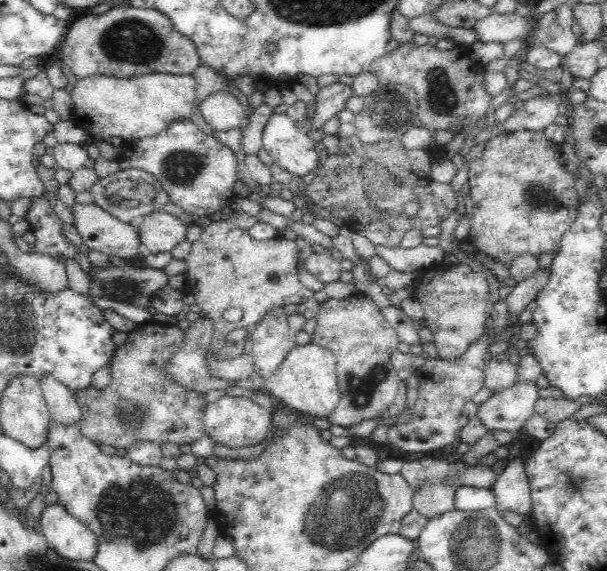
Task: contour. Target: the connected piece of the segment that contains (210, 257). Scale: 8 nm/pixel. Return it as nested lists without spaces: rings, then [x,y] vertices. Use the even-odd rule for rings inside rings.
[[[228,220],[212,221],[192,243],[184,261],[188,265],[184,273],[185,292],[195,299],[195,308],[200,316],[212,320],[214,324],[213,340],[204,367],[208,375],[224,379],[229,384],[248,378],[254,370],[254,361],[249,349],[235,358],[219,356],[228,334],[239,328],[252,329],[275,307],[299,305],[313,298],[314,292],[304,288],[299,280],[296,242],[284,236],[257,241],[250,237],[247,230],[232,226]],[[230,308],[242,311],[238,322],[228,322],[224,318],[224,313]]]

